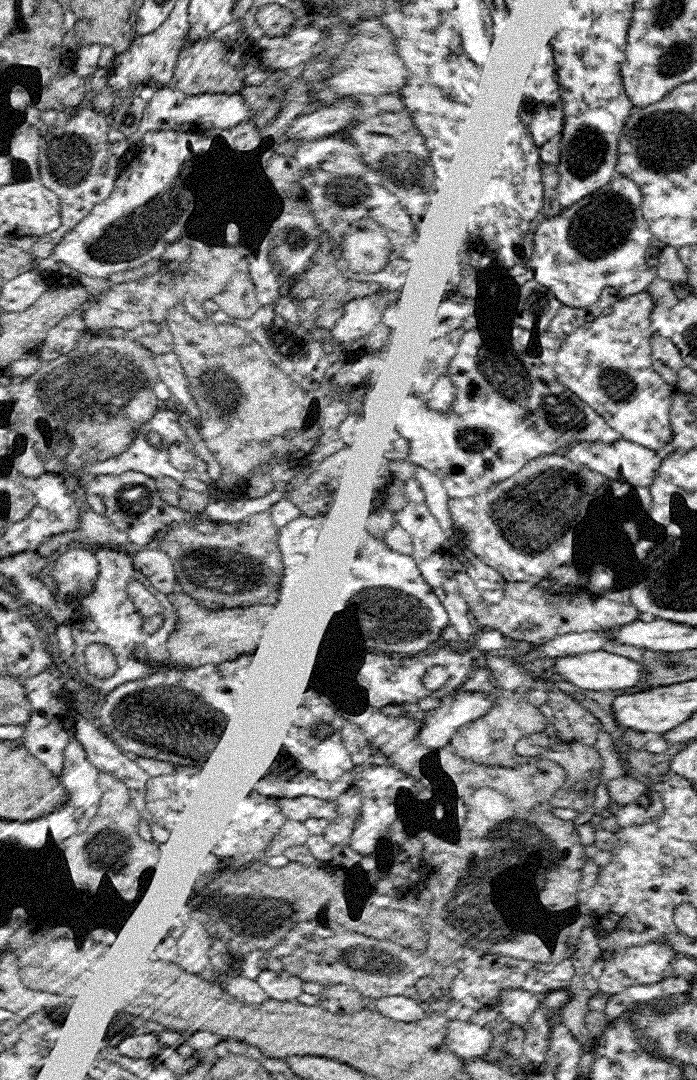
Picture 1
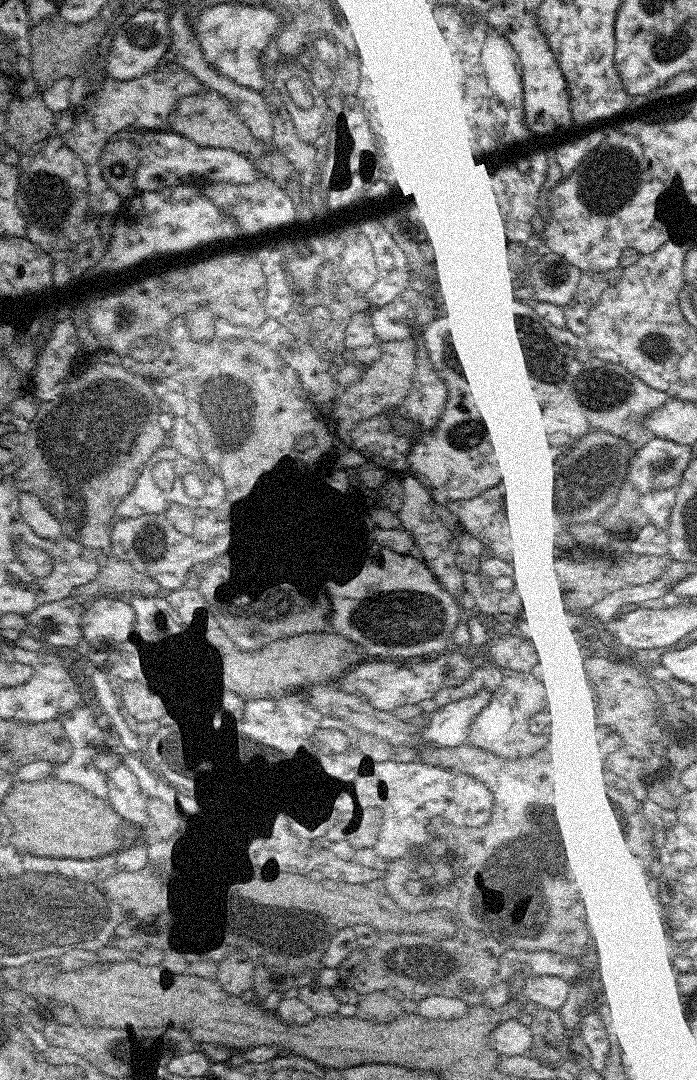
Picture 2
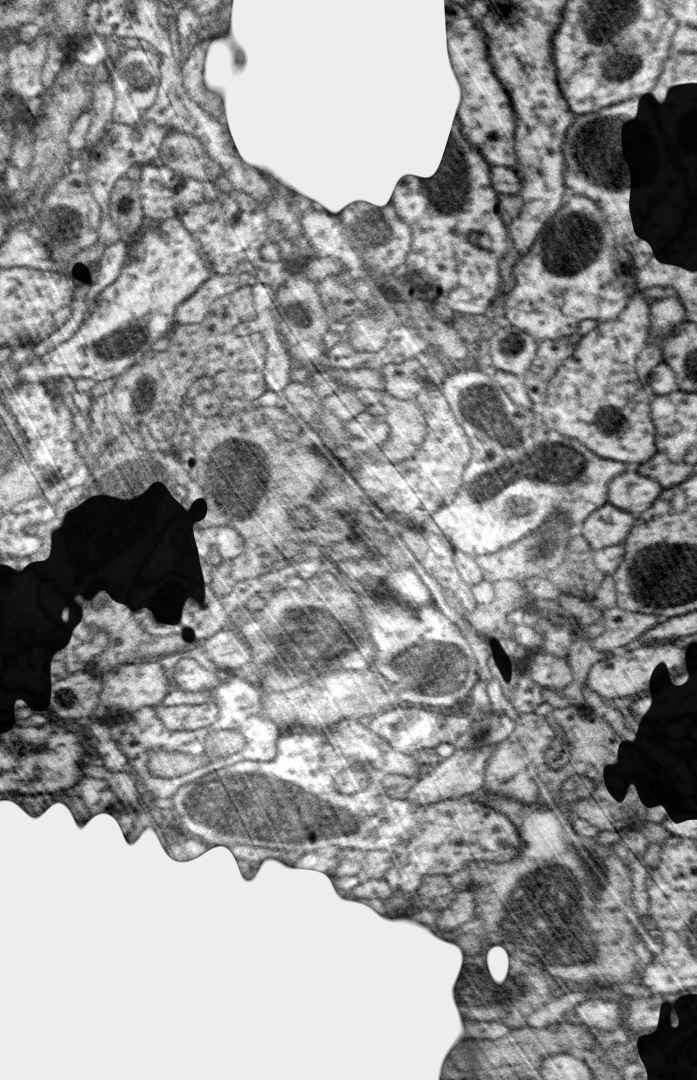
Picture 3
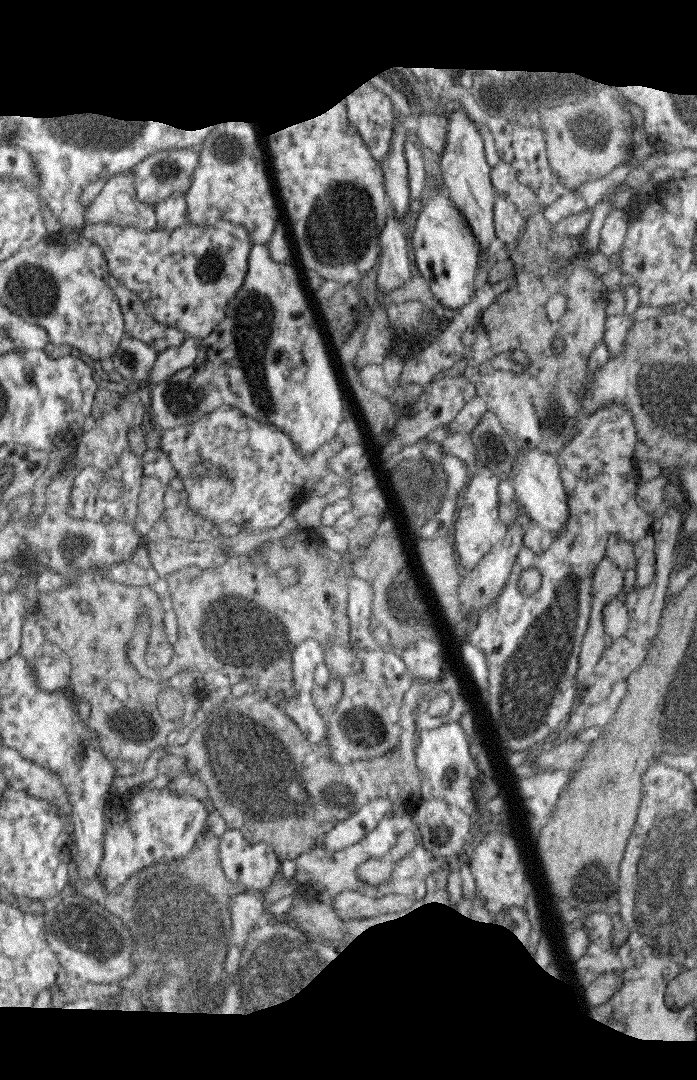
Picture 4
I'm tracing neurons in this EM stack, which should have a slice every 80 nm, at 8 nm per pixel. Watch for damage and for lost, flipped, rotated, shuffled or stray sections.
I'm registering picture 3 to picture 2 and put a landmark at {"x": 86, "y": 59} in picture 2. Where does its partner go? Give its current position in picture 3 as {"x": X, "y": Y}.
{"x": 100, "y": 99}

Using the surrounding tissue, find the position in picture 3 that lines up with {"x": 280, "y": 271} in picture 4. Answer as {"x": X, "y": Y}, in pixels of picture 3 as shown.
{"x": 604, "y": 488}

